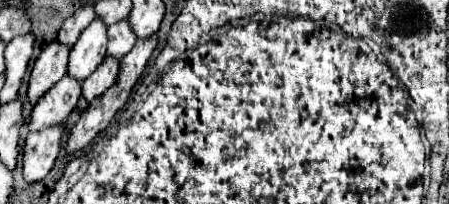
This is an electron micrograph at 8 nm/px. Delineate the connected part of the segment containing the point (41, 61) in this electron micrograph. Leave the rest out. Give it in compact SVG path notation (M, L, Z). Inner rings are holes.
M55 39L35 59L35 67L31 71L31 81L29 81L29 89L27 89L27 97L31 103L37 103L39 97L67 73L69 51L71 51L71 47L67 47Z

